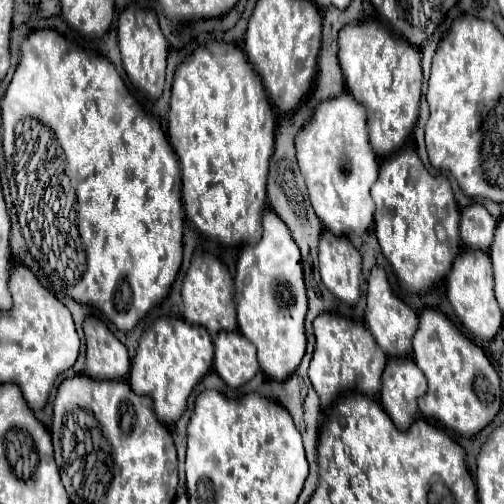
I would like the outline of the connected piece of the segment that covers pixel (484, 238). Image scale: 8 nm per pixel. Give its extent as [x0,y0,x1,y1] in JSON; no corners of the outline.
[461,204,497,250]

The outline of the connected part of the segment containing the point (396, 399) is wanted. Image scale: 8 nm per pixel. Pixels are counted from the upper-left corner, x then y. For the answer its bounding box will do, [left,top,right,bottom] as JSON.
[381,358,427,430]

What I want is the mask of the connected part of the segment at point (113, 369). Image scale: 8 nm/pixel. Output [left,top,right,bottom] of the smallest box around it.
[83,316,131,380]

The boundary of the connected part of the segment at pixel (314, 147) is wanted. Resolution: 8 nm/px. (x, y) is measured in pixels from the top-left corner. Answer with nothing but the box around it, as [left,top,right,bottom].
[295,90,379,236]

